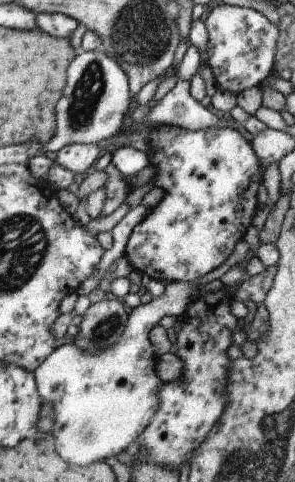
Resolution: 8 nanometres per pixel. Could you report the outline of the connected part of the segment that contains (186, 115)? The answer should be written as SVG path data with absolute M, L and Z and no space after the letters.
M177 77L172 87L142 118L142 126L178 125L190 130L215 125L217 117L188 94L190 79Z

